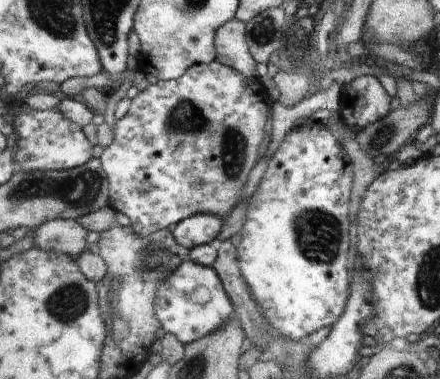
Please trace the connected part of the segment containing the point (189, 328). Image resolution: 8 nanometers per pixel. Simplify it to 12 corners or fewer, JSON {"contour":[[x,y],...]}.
{"contour":[[188,260],[158,288],[161,331],[185,345],[237,311],[217,271]]}

